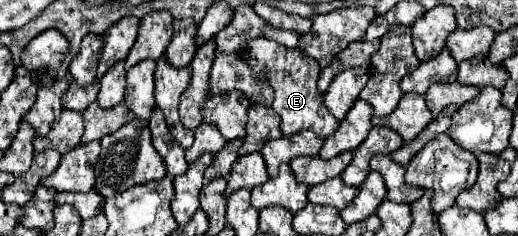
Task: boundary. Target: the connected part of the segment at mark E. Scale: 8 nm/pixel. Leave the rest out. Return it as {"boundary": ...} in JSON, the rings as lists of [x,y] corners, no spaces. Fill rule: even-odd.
{"boundary":[[[252,39],[248,43],[248,53],[252,55],[252,71],[256,71],[256,75],[262,73],[262,69],[266,69],[266,77],[268,83],[274,87],[274,111],[280,115],[280,131],[284,137],[290,137],[298,131],[310,129],[314,131],[318,137],[326,139],[330,137],[336,129],[338,129],[338,121],[330,115],[330,111],[324,107],[322,95],[316,89],[316,81],[318,81],[318,73],[320,73],[320,65],[310,57],[304,55],[300,49],[288,49],[276,41],[270,39]]]}

